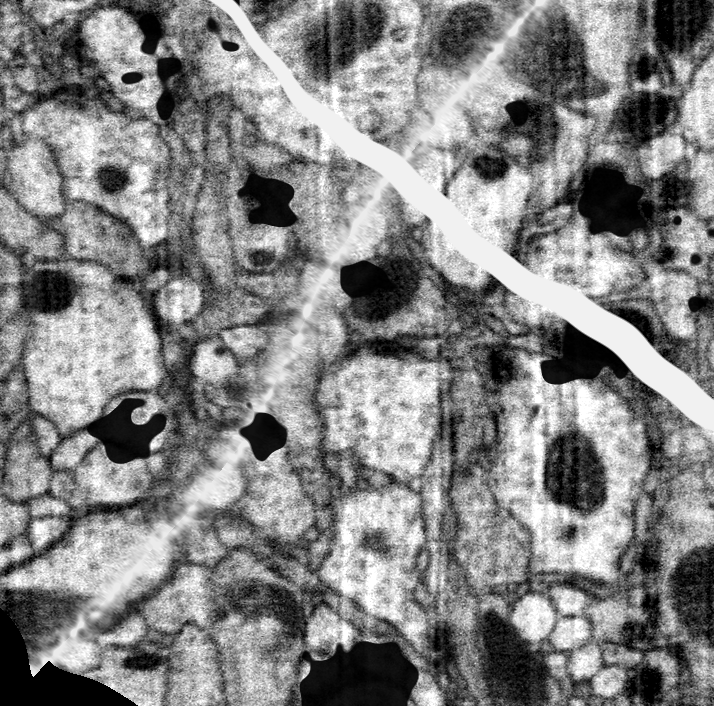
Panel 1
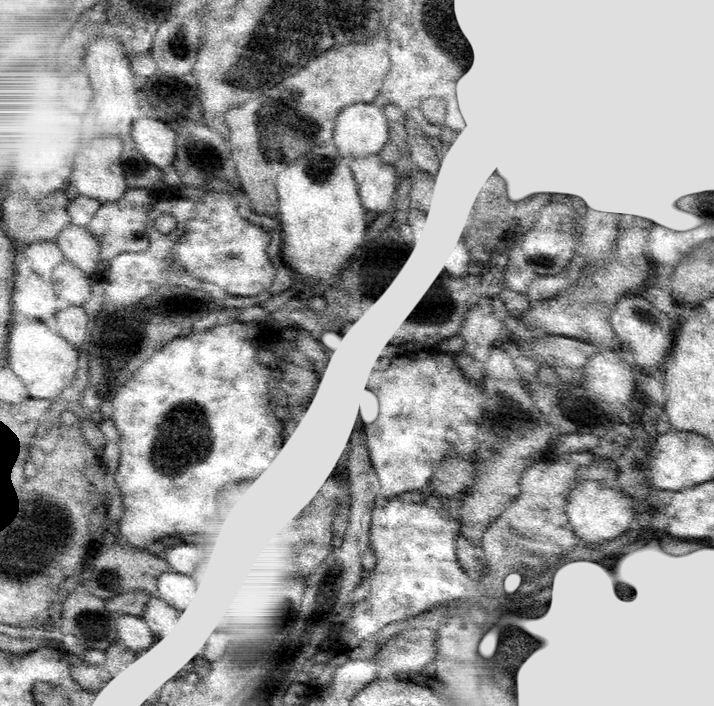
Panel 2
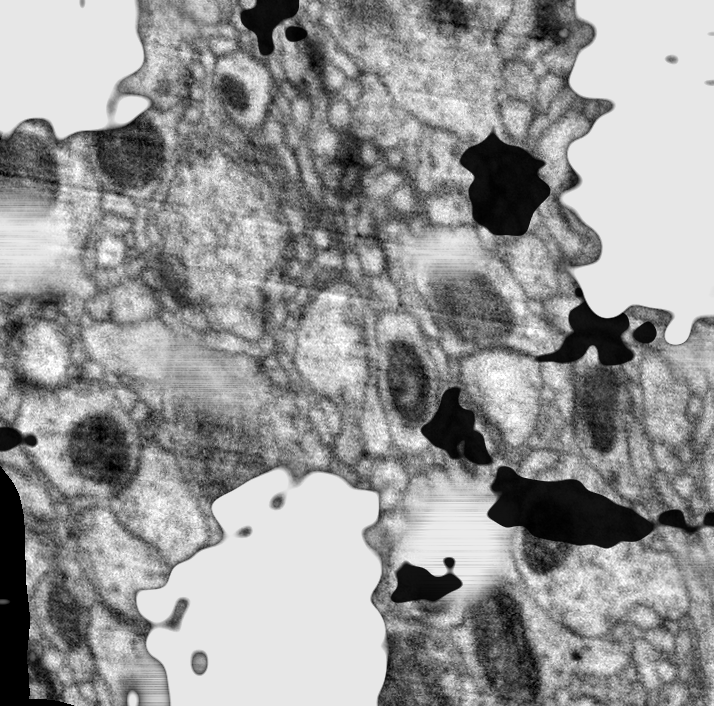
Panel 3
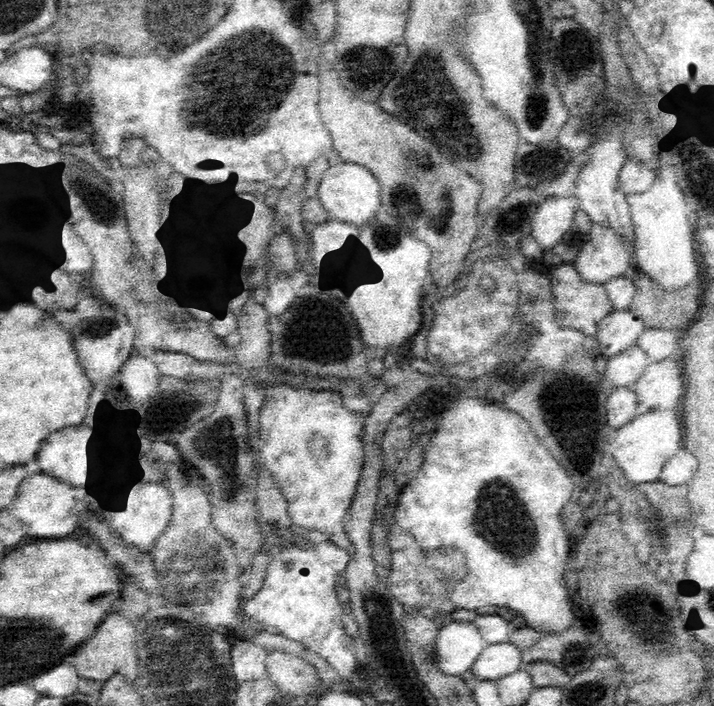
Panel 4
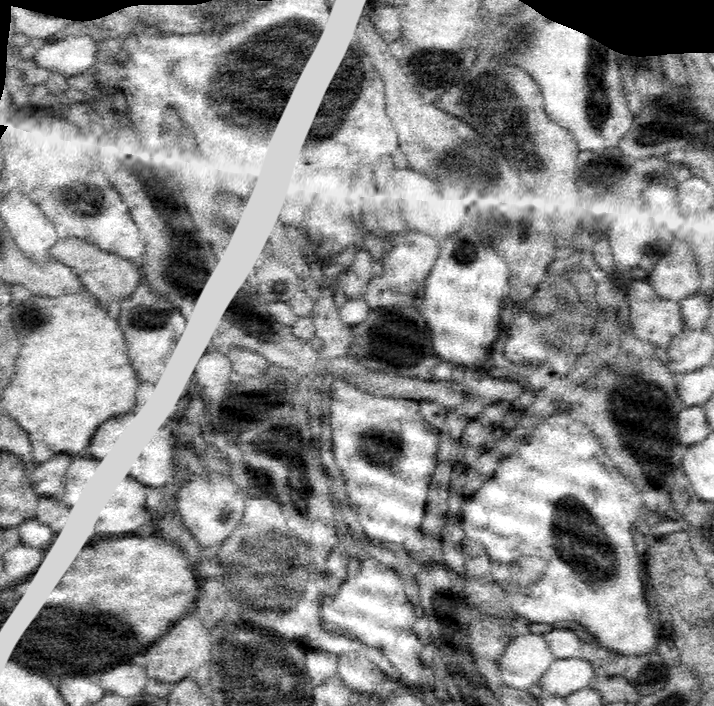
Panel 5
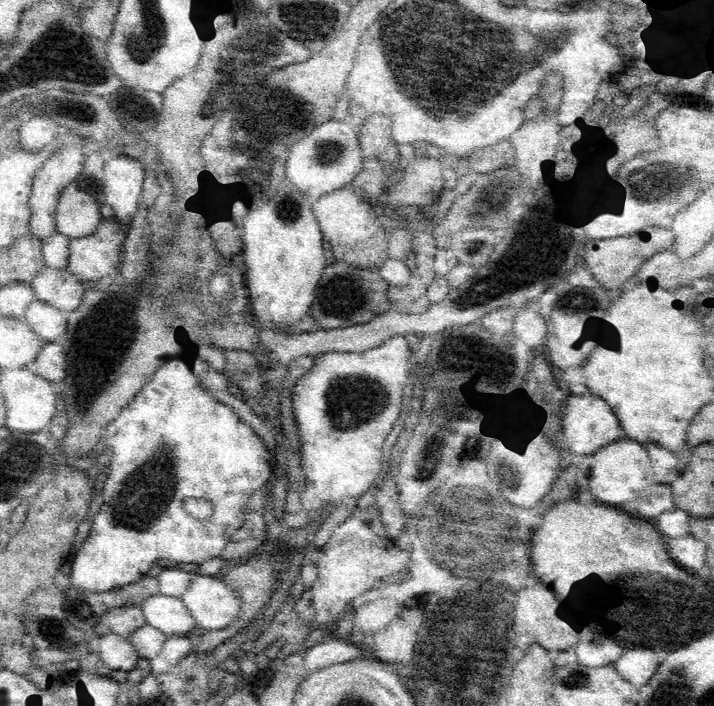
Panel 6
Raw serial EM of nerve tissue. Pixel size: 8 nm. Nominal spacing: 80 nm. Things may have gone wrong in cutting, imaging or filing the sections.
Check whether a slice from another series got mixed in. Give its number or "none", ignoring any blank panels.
3

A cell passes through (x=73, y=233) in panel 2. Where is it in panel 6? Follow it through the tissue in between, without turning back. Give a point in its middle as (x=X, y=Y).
(x=63, y=290)

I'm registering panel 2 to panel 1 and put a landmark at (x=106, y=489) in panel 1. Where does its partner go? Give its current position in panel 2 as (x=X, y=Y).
(x=702, y=525)

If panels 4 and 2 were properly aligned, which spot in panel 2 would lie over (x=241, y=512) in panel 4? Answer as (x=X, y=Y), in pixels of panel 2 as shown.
(x=479, y=483)

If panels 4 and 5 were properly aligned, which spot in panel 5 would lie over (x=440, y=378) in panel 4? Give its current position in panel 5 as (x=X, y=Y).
(x=512, y=388)

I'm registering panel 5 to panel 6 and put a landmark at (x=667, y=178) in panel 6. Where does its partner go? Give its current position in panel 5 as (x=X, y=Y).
(x=66, y=192)

